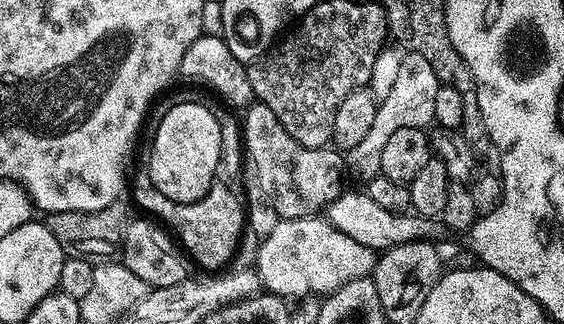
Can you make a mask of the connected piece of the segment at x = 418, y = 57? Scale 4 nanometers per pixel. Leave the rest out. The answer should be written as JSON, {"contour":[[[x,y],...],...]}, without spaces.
{"contour":[[[418,52],[405,53],[394,88],[376,107],[374,125],[370,128],[370,133],[364,137],[362,144],[347,147],[346,174],[349,179],[357,178],[361,184],[367,184],[373,178],[381,177],[382,148],[386,148],[390,136],[394,136],[398,128],[428,128],[428,125],[430,127],[433,125],[434,103],[438,101],[440,85],[442,79],[426,56]]]}

